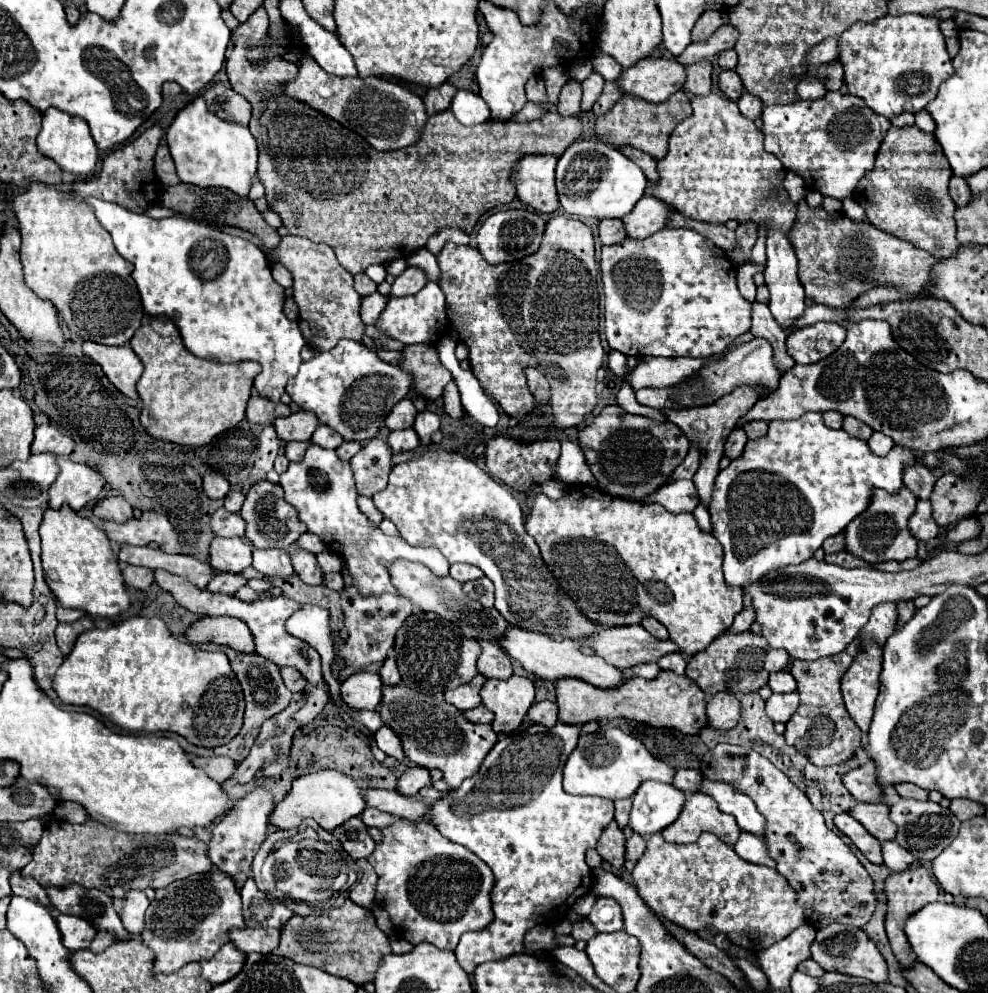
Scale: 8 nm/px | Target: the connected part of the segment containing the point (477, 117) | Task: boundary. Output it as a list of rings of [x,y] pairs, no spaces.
[[[459,90],[451,102],[451,112],[463,126],[475,126],[481,122],[487,122],[491,118],[487,104],[479,94]]]

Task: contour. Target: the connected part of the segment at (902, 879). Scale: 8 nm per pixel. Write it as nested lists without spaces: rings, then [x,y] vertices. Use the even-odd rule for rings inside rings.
[[[915,866],[903,872],[891,872],[885,880],[885,896],[887,896],[887,916],[885,916],[885,930],[887,930],[887,938],[889,944],[893,948],[893,954],[897,956],[897,960],[901,962],[901,966],[911,966],[915,962],[915,954],[909,948],[907,936],[903,932],[903,922],[907,916],[911,916],[913,912],[917,912],[921,906],[925,906],[927,902],[935,902],[939,900],[939,886],[937,882],[931,878],[929,870],[925,866]]]

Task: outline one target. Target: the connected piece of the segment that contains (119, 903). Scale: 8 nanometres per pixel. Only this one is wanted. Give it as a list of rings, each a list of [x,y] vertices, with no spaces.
[[[131,890],[125,900],[113,900],[113,908],[119,914],[123,926],[127,928],[129,934],[139,936],[145,928],[145,910],[149,906],[149,900],[145,892]]]

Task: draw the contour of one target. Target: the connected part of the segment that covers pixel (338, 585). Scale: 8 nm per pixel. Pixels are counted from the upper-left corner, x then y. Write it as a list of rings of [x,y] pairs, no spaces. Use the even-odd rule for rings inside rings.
[[[325,574],[325,576],[323,576],[323,586],[341,592],[341,590],[345,588],[345,584],[343,584],[343,576],[341,576],[341,574]]]

